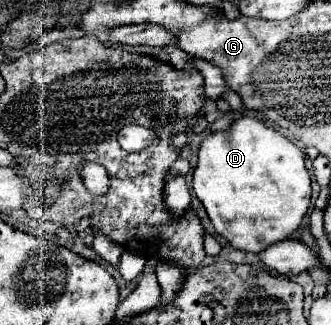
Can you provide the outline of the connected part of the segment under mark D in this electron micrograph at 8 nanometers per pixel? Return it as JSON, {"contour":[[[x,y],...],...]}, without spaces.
{"contour":[[[241,116],[229,126],[229,130],[213,132],[201,142],[197,166],[193,170],[193,190],[205,206],[215,232],[233,248],[253,254],[289,238],[301,226],[311,202],[311,178],[305,168],[303,152],[255,116]]]}

